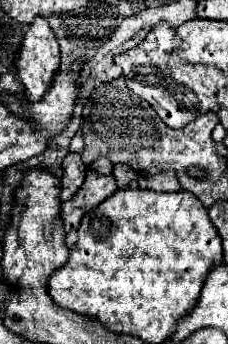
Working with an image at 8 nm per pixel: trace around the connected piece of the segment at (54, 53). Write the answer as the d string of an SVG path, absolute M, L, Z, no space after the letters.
M37 17L23 37L17 59L17 71L29 101L43 99L59 71L59 61L59 43L47 21Z

